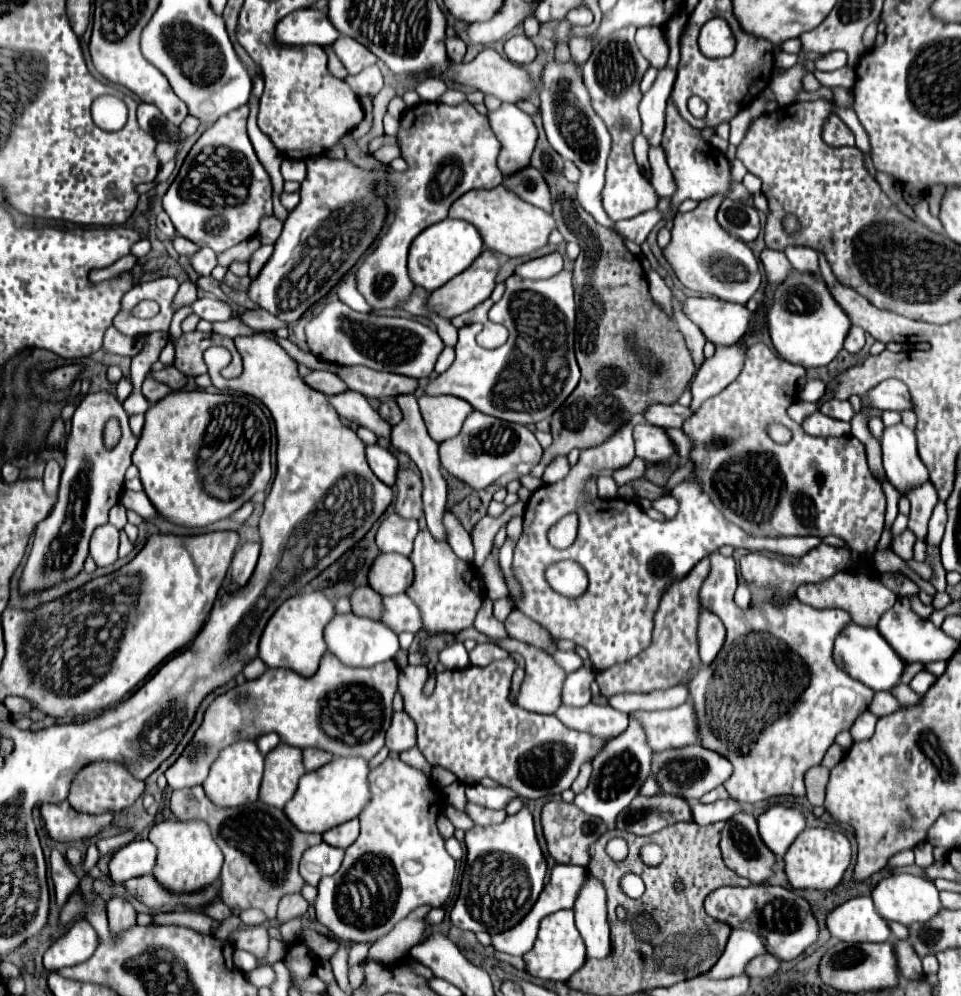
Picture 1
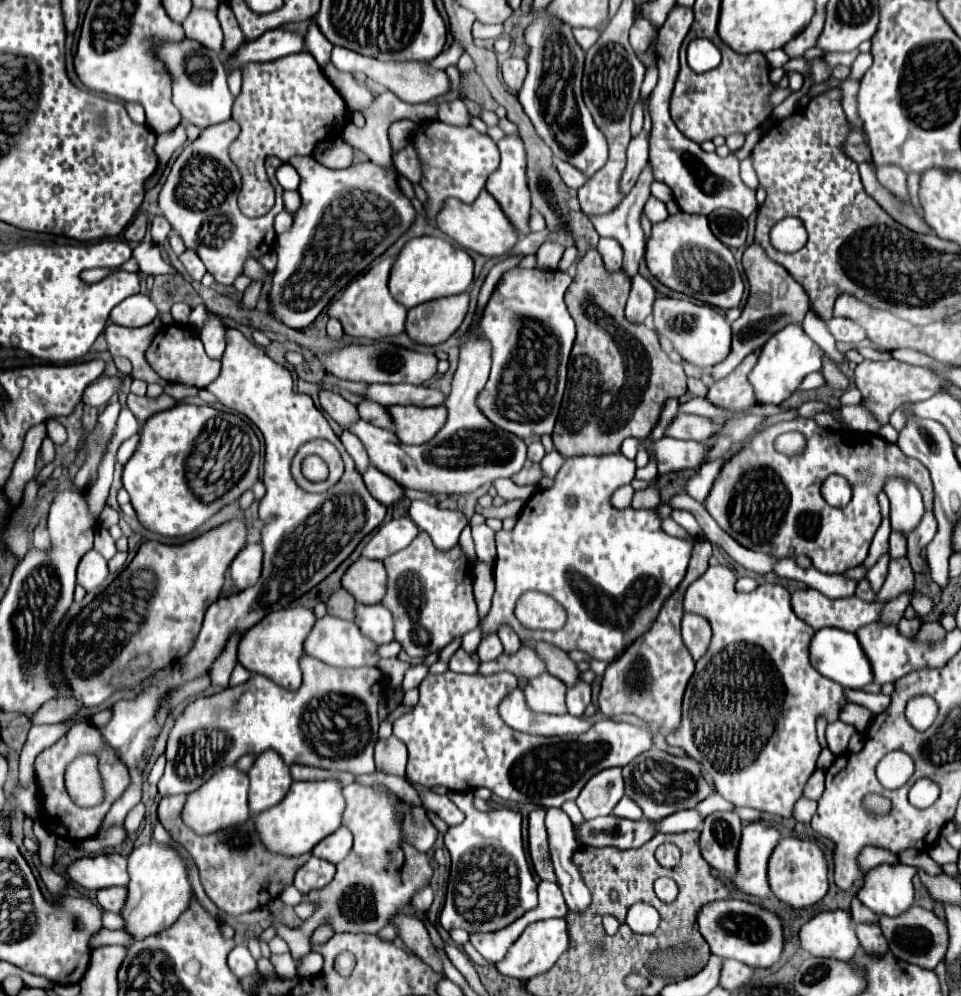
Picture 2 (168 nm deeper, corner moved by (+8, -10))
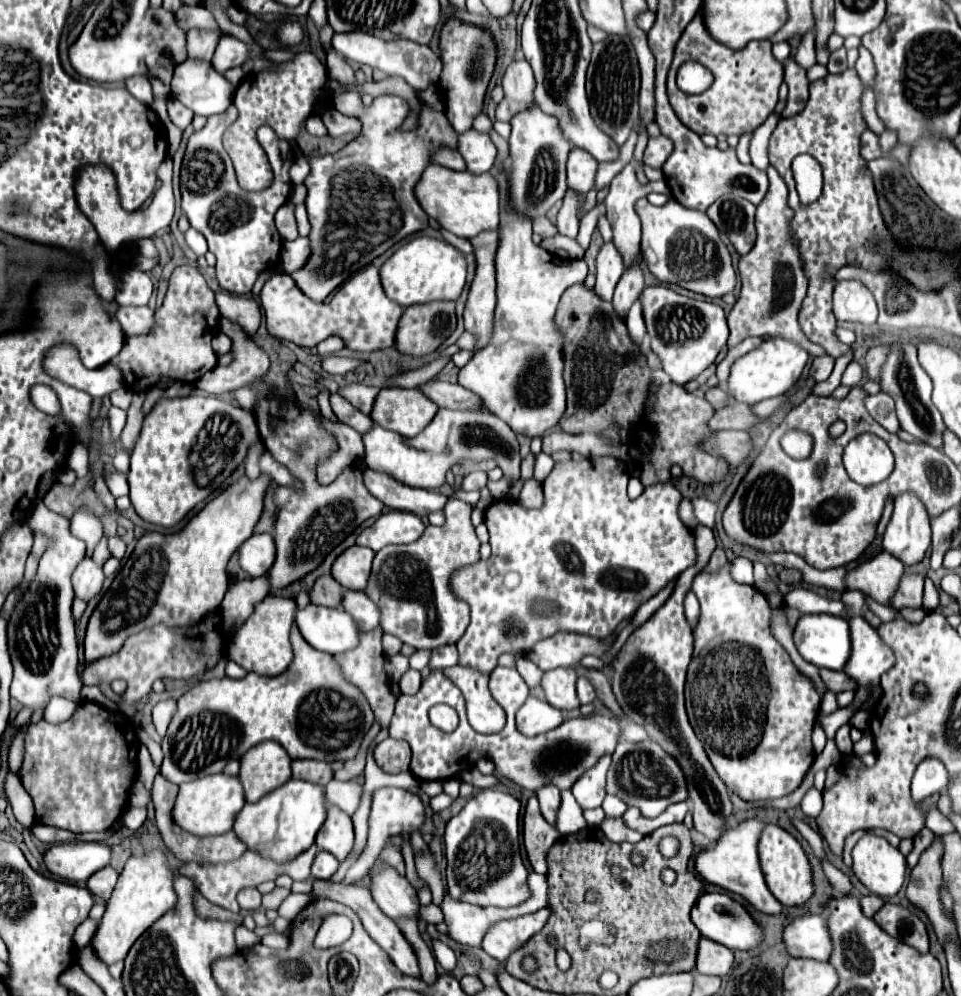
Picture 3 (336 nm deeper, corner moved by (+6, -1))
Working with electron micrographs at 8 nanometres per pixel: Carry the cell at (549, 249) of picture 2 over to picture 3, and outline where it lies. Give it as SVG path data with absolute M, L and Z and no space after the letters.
M567 191L565 199L563 199L563 207L557 215L557 233L559 235L567 235L571 239L577 237L579 231L579 219L577 219L577 195L573 191Z

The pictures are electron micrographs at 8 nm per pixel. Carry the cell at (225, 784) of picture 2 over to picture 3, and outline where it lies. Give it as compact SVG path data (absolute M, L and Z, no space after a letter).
M215 773L205 775L197 781L179 785L179 795L173 807L173 819L183 829L189 829L189 833L197 833L199 837L207 835L221 835L233 829L237 813L245 805L245 793L239 777L227 775L227 773Z

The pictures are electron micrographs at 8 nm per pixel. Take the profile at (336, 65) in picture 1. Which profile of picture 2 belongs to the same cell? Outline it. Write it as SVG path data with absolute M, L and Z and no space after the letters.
M315 22L309 24L305 38L307 38L307 46L305 46L305 48L315 56L315 60L317 60L319 66L323 68L323 66L329 62L329 58L331 58L331 48L333 48L333 44L323 36L323 32L319 30L319 26L317 26Z

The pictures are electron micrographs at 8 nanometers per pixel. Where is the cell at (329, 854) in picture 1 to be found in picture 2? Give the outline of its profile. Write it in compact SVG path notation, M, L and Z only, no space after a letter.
M311 856L309 862L297 870L293 884L301 894L307 894L311 890L327 886L333 880L333 876L335 876L335 864Z

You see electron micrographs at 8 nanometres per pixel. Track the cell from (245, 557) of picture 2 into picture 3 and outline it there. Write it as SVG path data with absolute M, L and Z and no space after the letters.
M269 533L251 535L239 547L239 565L251 577L265 575L271 569L273 561L275 561L275 545L273 545L273 537Z

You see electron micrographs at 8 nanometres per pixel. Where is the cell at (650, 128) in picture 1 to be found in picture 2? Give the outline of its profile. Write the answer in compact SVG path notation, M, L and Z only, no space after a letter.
M641 132L637 138L631 140L627 148L627 166L621 176L621 194L627 194L631 190L647 160L649 160L649 140L647 140L647 134Z

